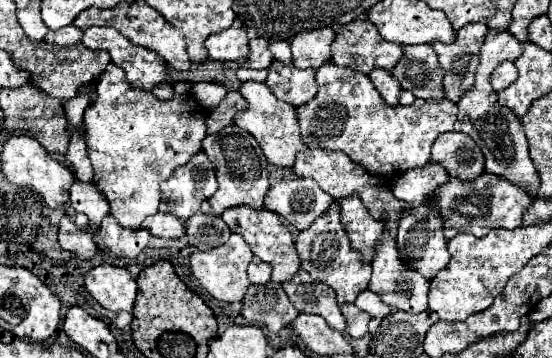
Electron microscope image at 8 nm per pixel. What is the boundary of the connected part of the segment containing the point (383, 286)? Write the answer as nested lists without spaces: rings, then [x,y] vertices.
[[[384,231],[380,247],[376,247],[376,259],[372,261],[372,279],[368,283],[368,289],[394,309],[408,313],[422,313],[428,309],[430,283],[422,275],[416,275],[416,271],[410,271],[410,267],[404,267],[404,263],[400,263],[396,255],[396,239],[388,239],[388,231]]]

